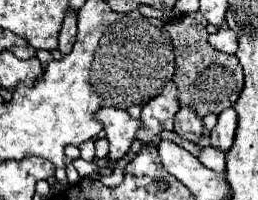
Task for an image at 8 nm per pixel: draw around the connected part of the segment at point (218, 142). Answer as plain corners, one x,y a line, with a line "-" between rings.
234,108
220,112
218,124
210,132
210,146
216,148
216,150
222,150
222,152
228,152
232,142
234,142
236,126
238,126
238,116
236,116

